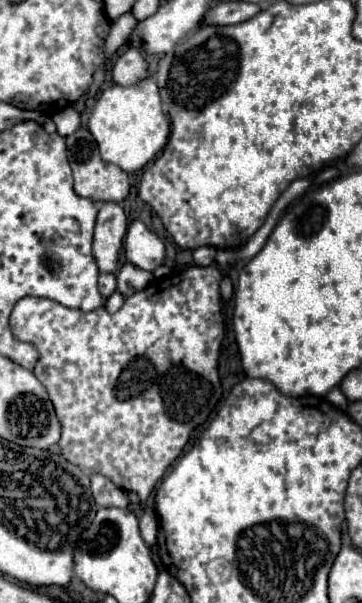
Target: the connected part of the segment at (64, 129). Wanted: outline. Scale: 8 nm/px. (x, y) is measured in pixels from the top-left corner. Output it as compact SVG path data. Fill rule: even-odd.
M66 107L62 111L58 111L52 121L56 123L56 133L62 135L62 137L68 137L72 135L78 127L80 127L80 115L74 107Z

